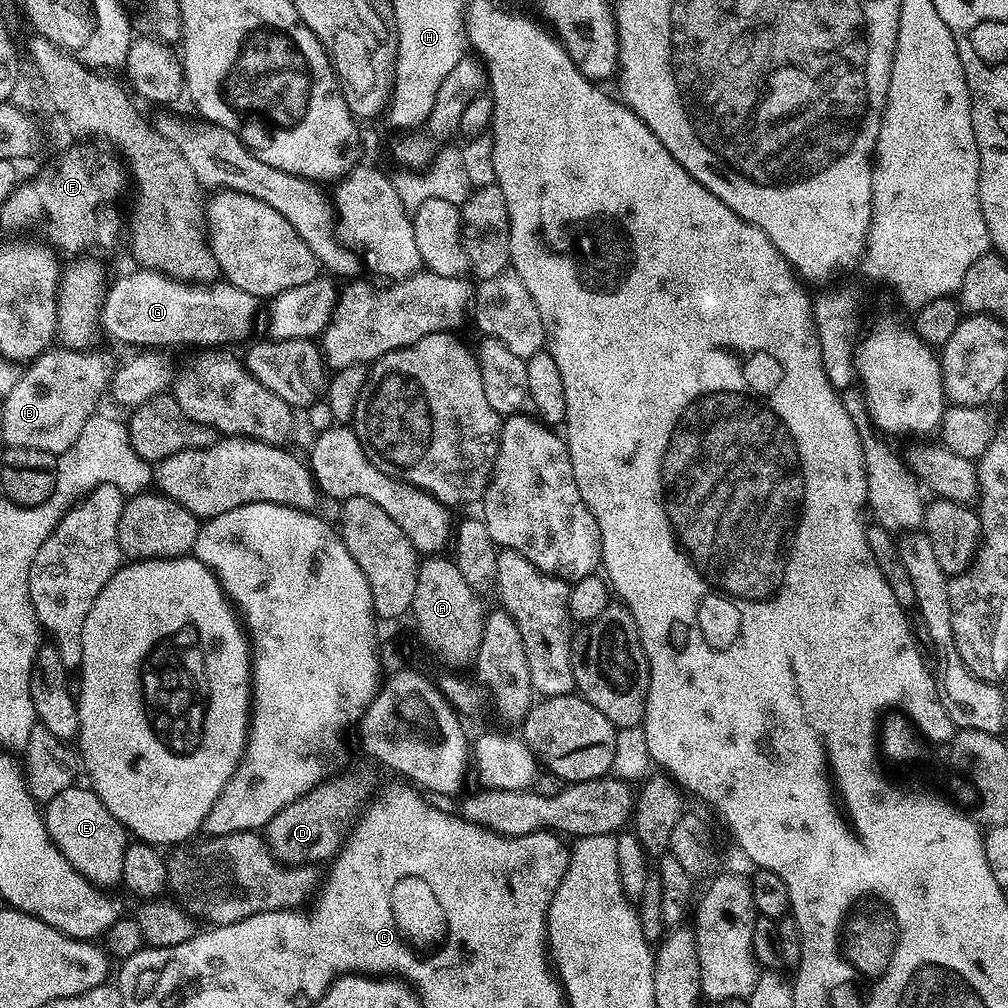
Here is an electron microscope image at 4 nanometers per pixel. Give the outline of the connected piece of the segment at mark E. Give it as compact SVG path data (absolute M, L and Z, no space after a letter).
M73 786L62 790L62 794L54 794L43 805L44 825L50 838L58 846L60 853L83 874L91 884L97 886L119 885L122 881L122 858L126 858L126 850L130 843L129 833L106 810L106 806L96 797L91 787Z

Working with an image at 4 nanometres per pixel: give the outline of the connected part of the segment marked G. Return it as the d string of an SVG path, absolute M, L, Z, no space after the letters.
M155 270L135 271L107 285L98 315L99 327L124 344L140 344L136 346L148 350L169 350L175 344L222 344L230 336L242 333L256 312L257 297L246 294L246 290L238 290L233 284L185 282Z

